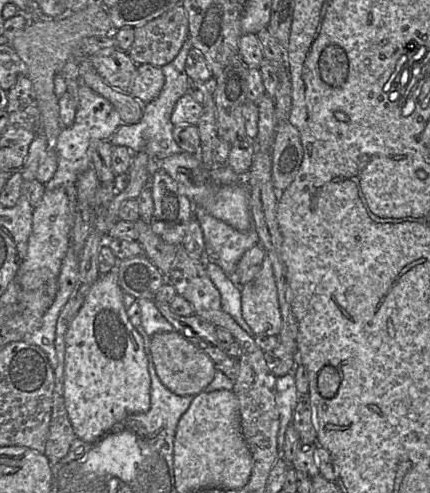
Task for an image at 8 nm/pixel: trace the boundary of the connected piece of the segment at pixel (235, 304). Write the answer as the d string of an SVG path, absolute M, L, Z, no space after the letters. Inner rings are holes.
M214 262L207 264L206 273L220 293L223 311L229 314L249 336L254 338L255 334L242 315L241 287L234 284Z

